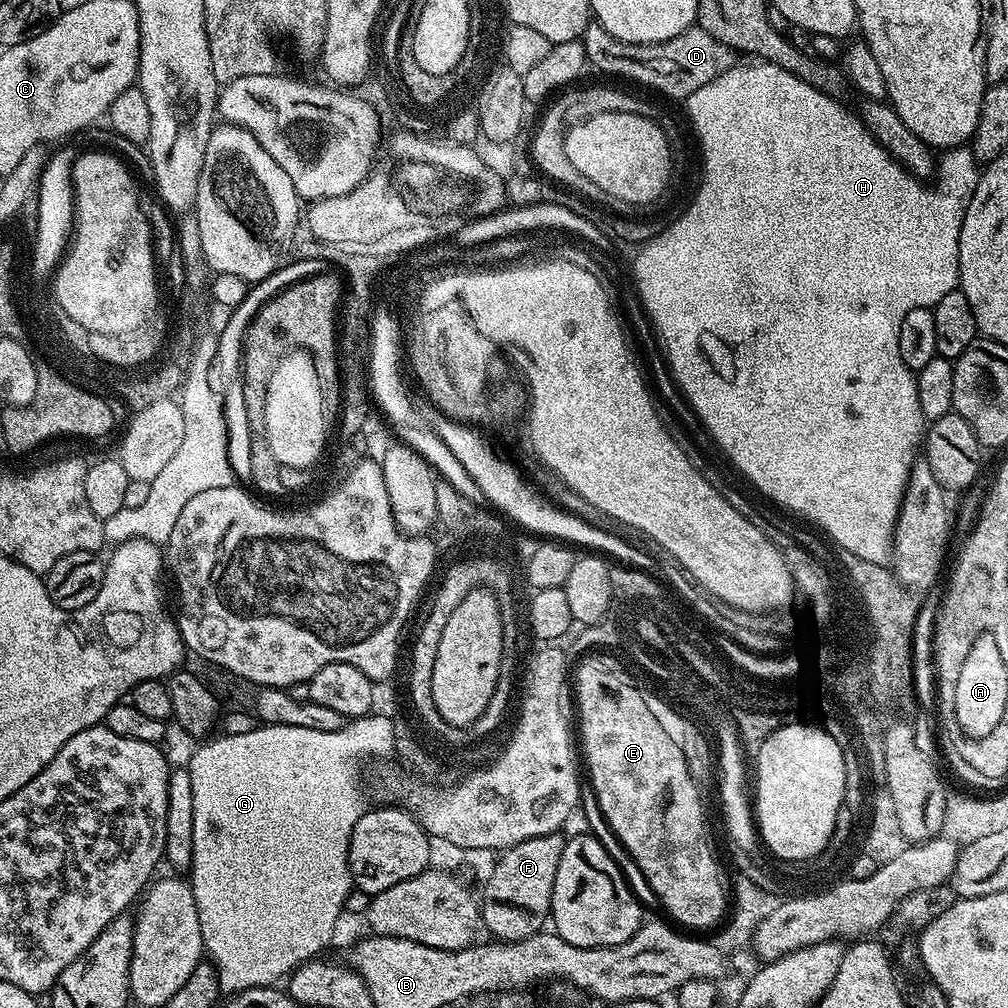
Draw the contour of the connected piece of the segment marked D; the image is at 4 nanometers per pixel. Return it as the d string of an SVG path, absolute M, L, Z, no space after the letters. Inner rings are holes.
M590 22L582 37L587 63L606 74L622 76L644 86L654 88L672 98L686 100L695 90L735 67L738 56L732 48L718 42L698 26L687 28L682 34L666 42L654 44L624 43L606 29Z

